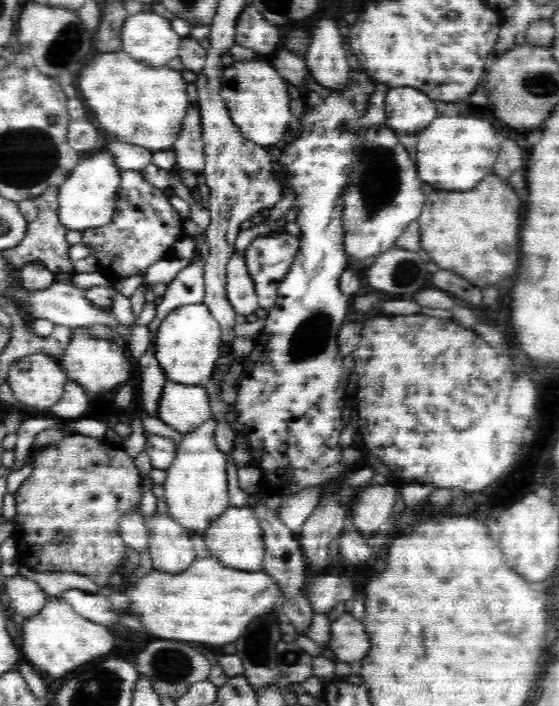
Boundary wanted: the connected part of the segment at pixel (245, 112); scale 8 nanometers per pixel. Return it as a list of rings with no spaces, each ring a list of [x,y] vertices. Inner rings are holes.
[[[233,61],[222,68],[222,99],[226,101],[230,118],[244,137],[263,147],[281,146],[290,137],[291,98],[287,89],[284,78],[266,62]]]

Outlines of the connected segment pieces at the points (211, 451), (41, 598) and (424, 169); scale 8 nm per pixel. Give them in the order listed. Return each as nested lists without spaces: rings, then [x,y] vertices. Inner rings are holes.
[[[210,418],[198,429],[185,433],[182,442],[178,443],[174,462],[165,470],[168,476],[163,485],[168,514],[190,533],[205,532],[207,526],[231,507],[226,474],[227,456],[215,444],[216,426],[214,418]]]
[[[21,575],[6,577],[3,587],[13,609],[24,617],[34,616],[48,602],[41,586]]]
[[[440,116],[417,135],[416,170],[418,178],[440,190],[474,189],[488,174],[498,158],[498,142],[494,126],[478,116]]]

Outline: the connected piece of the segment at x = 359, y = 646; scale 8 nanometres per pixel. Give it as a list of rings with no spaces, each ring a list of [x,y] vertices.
[[[350,614],[340,615],[333,620],[330,634],[327,648],[335,660],[350,664],[362,660],[370,650],[370,638],[366,636],[362,622]]]

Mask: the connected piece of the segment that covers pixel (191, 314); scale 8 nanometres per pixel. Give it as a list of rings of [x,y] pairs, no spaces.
[[[204,303],[179,306],[161,322],[154,340],[156,359],[168,380],[200,385],[210,378],[221,353],[221,328]]]

